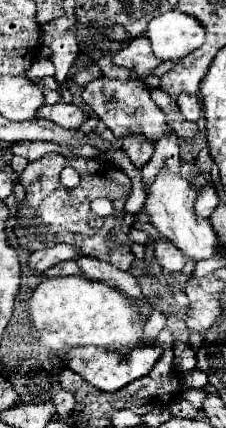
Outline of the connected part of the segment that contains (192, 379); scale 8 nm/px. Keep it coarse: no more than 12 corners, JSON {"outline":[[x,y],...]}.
{"outline":[[200,369],[182,375],[186,387],[204,387],[208,383],[206,373]]}

